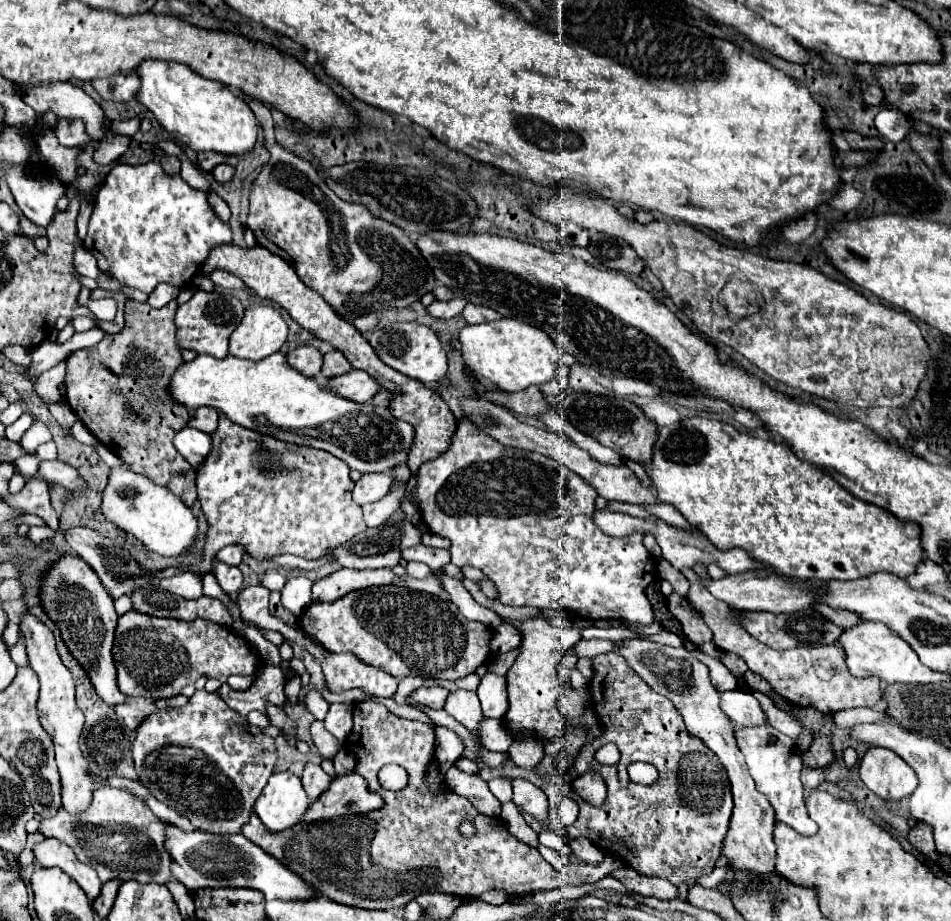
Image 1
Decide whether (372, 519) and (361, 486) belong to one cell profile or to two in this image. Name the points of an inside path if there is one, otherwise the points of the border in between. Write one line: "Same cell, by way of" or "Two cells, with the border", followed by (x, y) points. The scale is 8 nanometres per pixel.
Two cells, with the border (362, 507), (364, 506), (364, 504), (369, 504), (381, 500), (388, 493), (388, 490), (394, 485), (394, 481)

